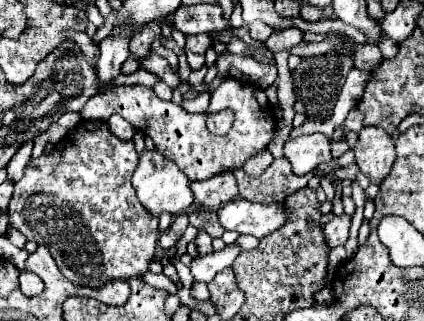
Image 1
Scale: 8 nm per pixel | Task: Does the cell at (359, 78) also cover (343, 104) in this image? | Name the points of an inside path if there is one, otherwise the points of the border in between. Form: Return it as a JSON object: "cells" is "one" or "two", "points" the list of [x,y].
{"cells":"one","points":[[346,89]]}

